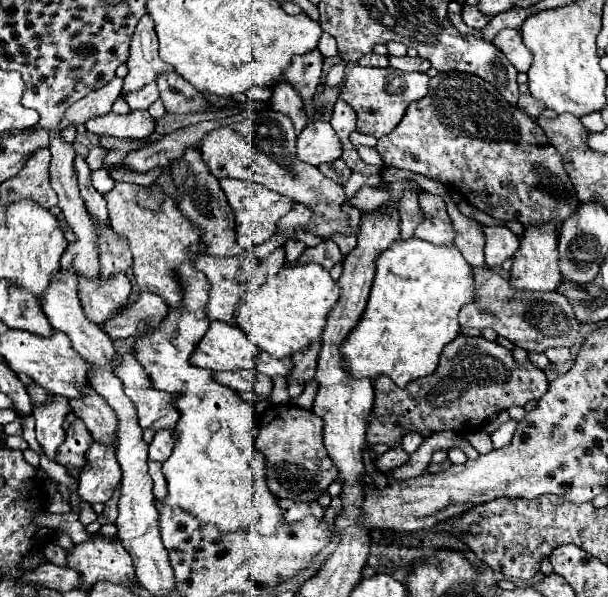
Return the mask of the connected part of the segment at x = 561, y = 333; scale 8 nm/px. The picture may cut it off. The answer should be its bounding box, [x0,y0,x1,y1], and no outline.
[459,267,583,353]

